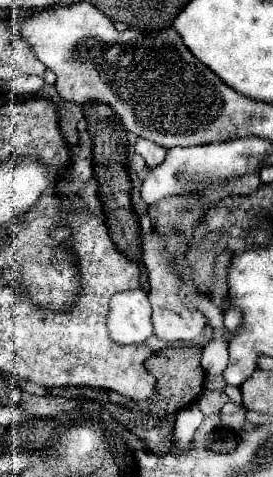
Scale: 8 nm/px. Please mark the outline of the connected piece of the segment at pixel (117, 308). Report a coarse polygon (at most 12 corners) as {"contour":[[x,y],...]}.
{"contour":[[141,288],[111,298],[107,330],[119,346],[153,336]]}

